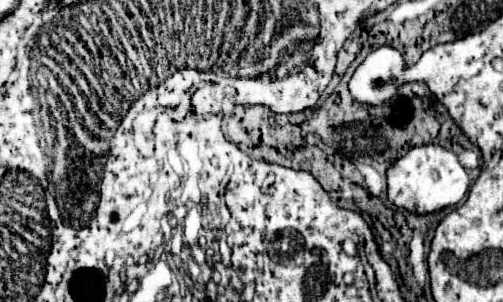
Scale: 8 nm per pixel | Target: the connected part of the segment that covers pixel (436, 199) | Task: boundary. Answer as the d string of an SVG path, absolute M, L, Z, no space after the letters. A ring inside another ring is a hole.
M421 145L409 149L405 157L391 165L387 175L389 201L413 215L429 215L449 205L457 205L469 189L467 171L459 163L457 155L449 149L443 149L441 145Z

